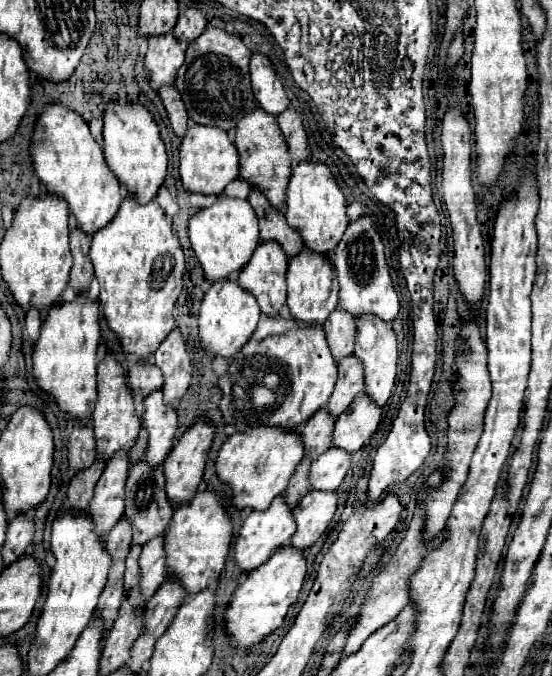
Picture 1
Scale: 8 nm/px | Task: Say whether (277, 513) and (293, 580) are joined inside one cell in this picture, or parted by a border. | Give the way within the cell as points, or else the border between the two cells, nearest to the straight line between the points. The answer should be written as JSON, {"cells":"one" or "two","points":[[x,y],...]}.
{"cells":"two","points":[[245,573],[265,563],[277,547],[289,544]]}

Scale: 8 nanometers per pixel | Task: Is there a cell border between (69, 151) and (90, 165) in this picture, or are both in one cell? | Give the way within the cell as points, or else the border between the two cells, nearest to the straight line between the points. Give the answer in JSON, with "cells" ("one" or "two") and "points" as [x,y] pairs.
{"cells":"one","points":[[90,169]]}

